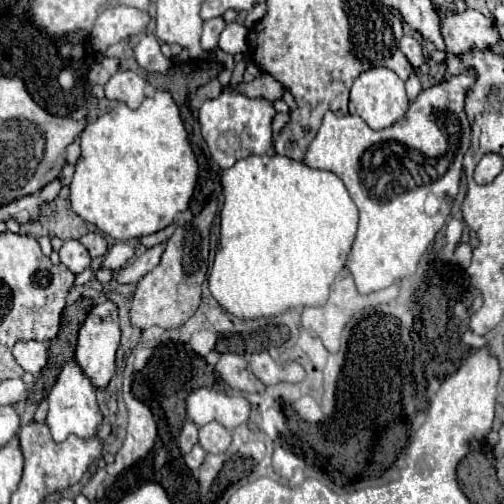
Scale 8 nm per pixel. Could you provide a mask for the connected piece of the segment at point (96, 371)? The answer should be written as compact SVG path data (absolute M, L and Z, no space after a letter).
M112 301L96 305L88 313L84 325L80 327L78 345L76 345L76 357L74 357L78 367L84 371L84 375L92 381L92 385L96 389L106 389L110 379L116 373L114 355L116 355L118 343L120 343L120 327L118 327L118 309L116 309L116 305Z

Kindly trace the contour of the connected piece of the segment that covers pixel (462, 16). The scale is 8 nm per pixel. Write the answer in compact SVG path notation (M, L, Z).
M472 9L464 13L448 13L442 23L442 35L450 53L466 53L472 47L488 49L500 41L494 23Z

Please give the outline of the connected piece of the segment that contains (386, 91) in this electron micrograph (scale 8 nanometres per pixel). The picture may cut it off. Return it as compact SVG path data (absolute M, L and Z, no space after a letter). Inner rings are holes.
M374 67L354 81L350 89L350 113L362 117L372 129L384 129L404 117L408 111L408 97L404 91L404 81L386 67Z

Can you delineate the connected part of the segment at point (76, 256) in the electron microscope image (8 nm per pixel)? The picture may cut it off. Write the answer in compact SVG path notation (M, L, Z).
M64 241L58 255L60 255L60 263L64 267L68 267L74 275L78 275L90 267L90 255L80 241Z

